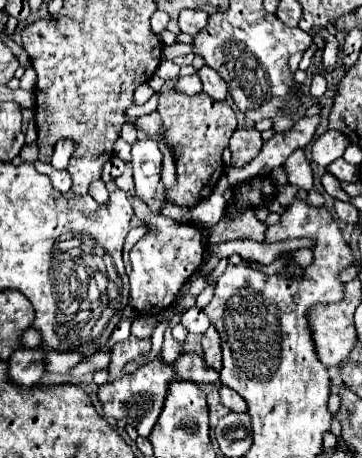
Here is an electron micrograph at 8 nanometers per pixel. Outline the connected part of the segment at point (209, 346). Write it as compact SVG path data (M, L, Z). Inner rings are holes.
M209 326L209 330L203 334L201 346L203 346L205 362L209 362L209 366L219 370L221 368L221 340L215 326Z

